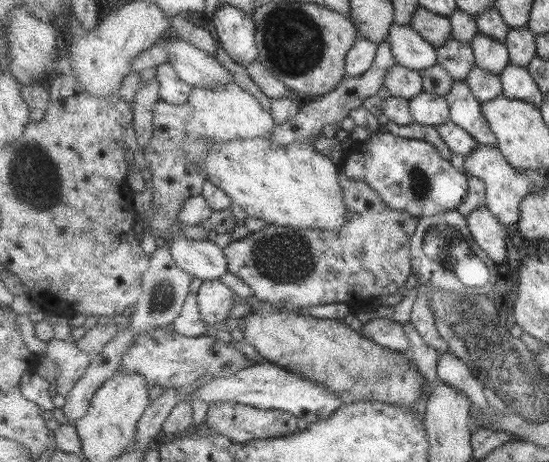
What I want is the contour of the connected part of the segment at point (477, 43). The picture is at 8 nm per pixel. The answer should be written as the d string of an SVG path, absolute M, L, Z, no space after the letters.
M479 32L470 41L470 46L473 48L476 57L476 65L491 73L499 76L511 64L510 52L504 42L497 41Z

